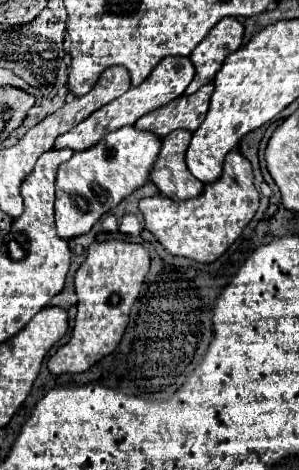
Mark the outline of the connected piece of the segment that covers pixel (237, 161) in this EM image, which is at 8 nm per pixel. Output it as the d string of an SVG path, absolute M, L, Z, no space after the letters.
M230 151L224 161L222 177L206 185L202 195L188 201L172 201L164 195L156 195L142 199L138 207L144 215L146 229L170 255L212 263L240 237L242 229L258 211L258 201L250 161L238 151Z

